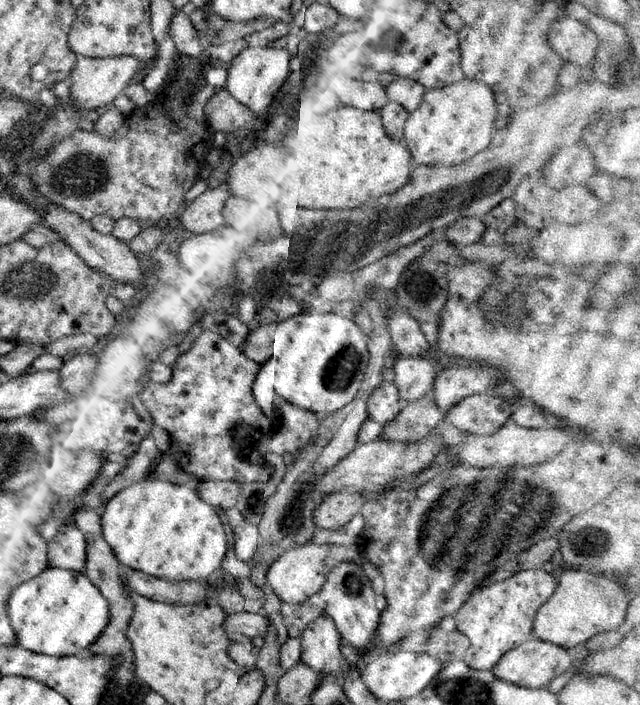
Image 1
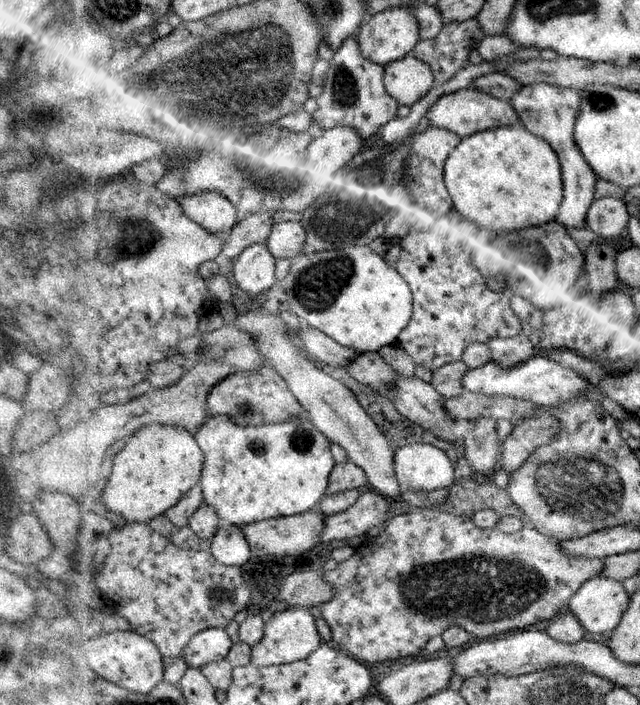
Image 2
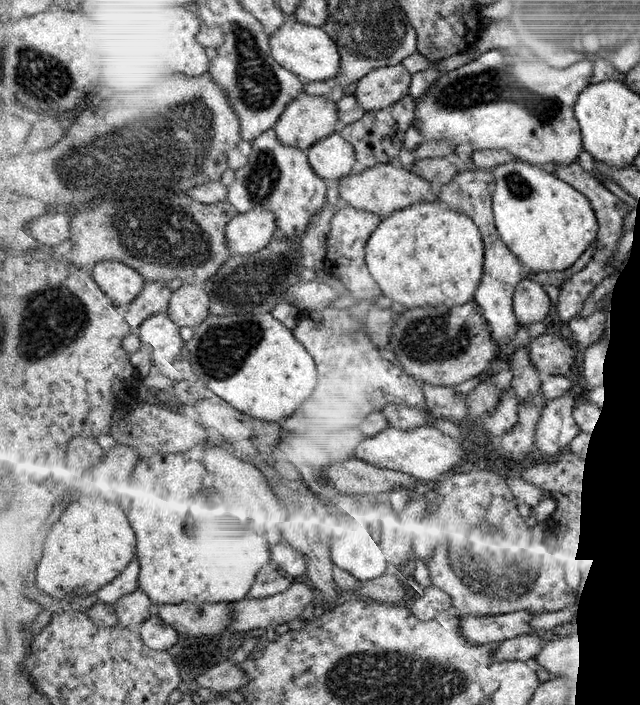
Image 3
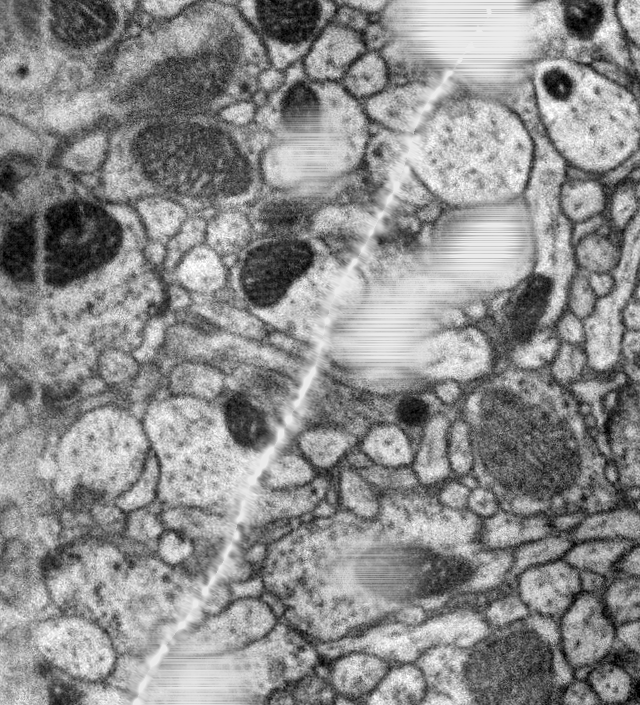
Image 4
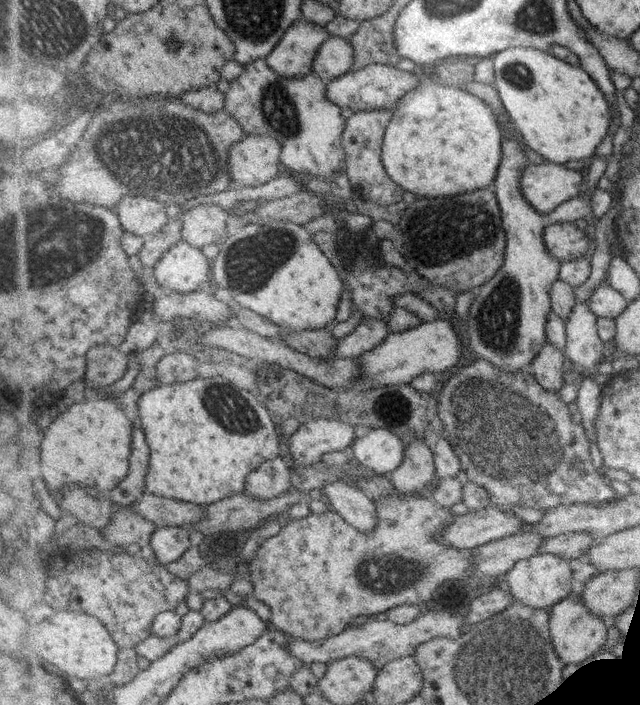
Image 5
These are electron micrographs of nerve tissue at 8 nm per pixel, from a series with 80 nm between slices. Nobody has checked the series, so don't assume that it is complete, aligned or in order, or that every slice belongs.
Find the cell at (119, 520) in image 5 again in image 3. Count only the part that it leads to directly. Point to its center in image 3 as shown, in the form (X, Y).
(135, 609)

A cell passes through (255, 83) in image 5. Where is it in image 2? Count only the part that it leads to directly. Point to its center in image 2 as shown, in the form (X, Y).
(354, 95)

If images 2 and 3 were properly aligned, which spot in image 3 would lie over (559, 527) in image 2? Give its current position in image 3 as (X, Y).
(474, 606)

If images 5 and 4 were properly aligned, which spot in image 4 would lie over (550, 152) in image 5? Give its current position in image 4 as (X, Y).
(580, 162)

